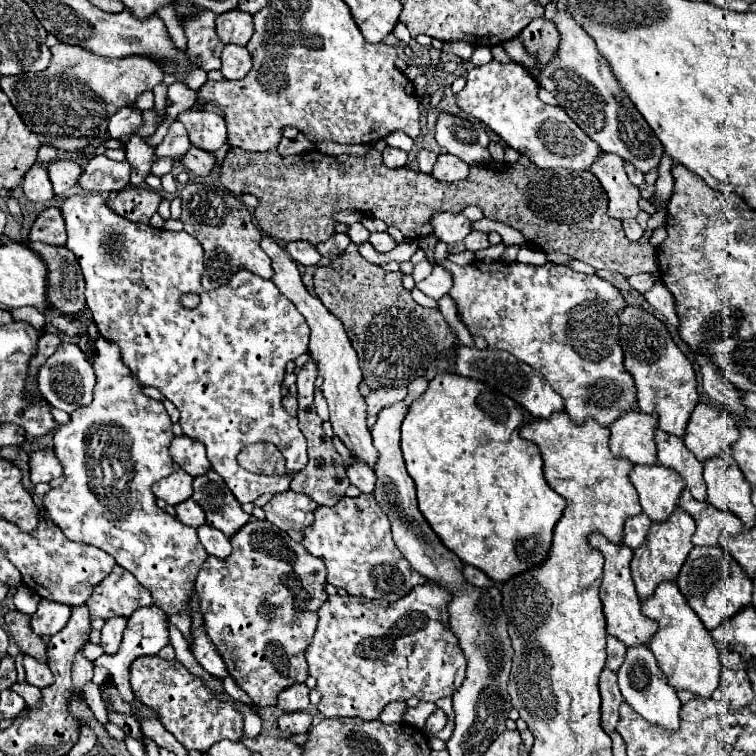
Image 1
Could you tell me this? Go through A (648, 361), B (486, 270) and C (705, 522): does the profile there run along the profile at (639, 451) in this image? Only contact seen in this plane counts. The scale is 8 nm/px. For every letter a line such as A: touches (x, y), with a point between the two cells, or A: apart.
A: touches (650, 413)
B: touches (623, 415)
C: apart

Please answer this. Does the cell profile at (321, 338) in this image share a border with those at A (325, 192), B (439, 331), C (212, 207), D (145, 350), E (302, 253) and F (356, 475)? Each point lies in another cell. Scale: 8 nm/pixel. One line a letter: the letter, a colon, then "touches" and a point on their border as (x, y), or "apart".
A: touches (272, 237)
B: touches (344, 331)
C: touches (267, 255)
D: touches (296, 309)
E: touches (290, 255)
F: touches (363, 460)

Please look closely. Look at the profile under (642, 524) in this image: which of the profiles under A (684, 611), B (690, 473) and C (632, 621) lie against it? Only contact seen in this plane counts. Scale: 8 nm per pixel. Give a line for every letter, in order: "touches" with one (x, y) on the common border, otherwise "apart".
A: apart
B: apart
C: touches (628, 546)

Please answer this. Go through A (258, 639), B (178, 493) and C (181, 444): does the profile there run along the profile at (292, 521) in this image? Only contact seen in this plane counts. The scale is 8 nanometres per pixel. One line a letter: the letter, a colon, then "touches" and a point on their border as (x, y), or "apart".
A: touches (275, 525)
B: apart
C: apart

